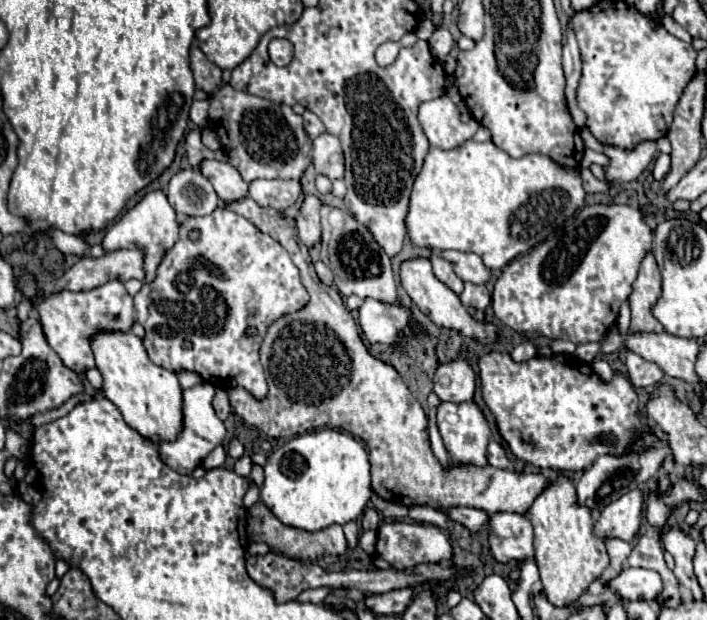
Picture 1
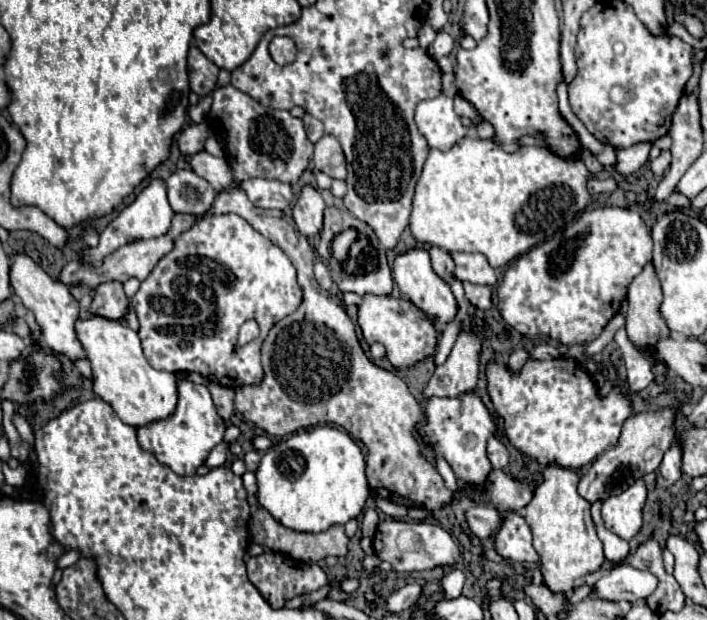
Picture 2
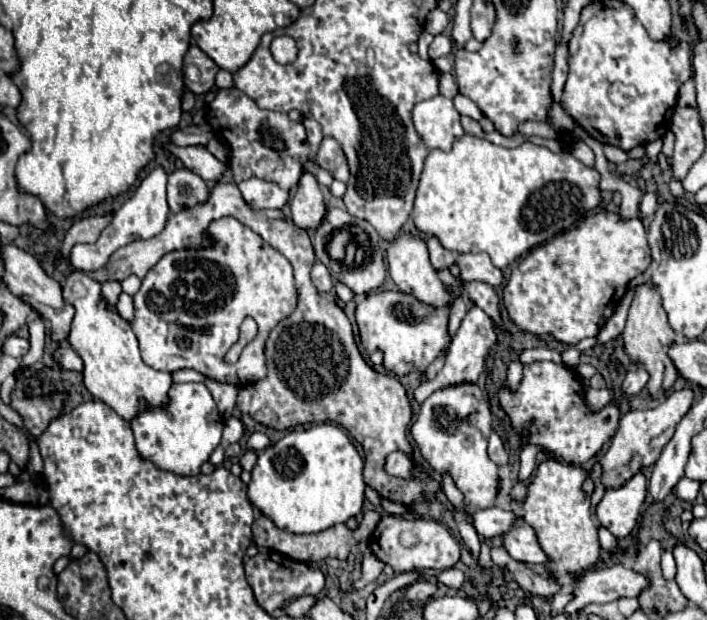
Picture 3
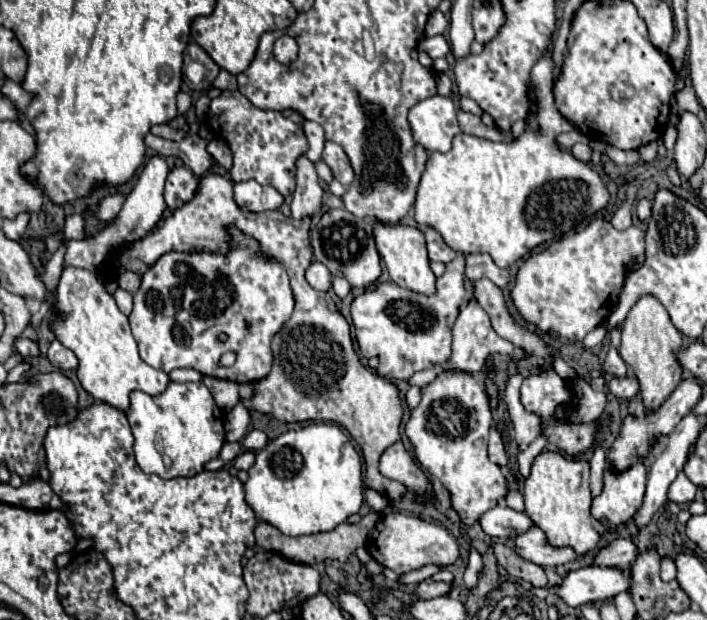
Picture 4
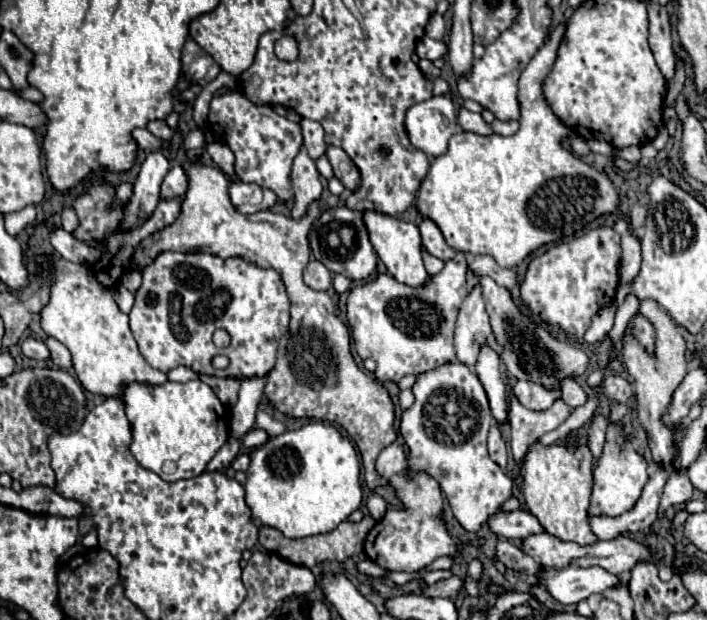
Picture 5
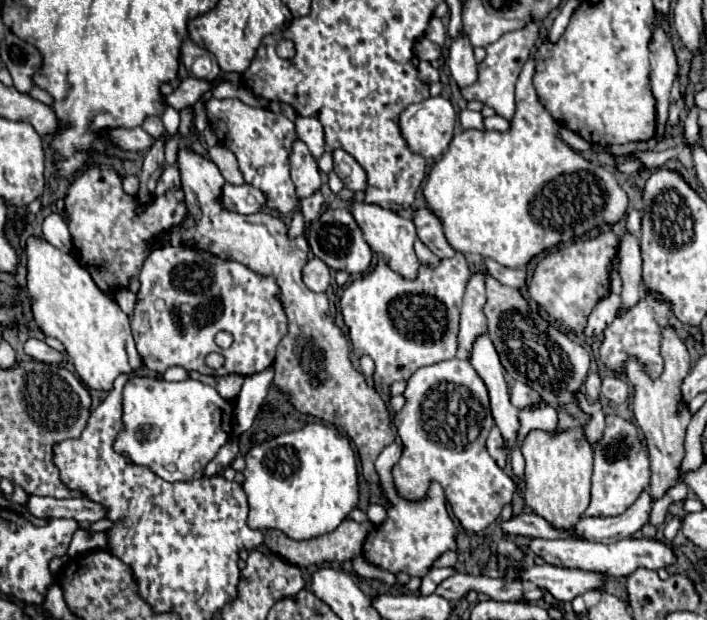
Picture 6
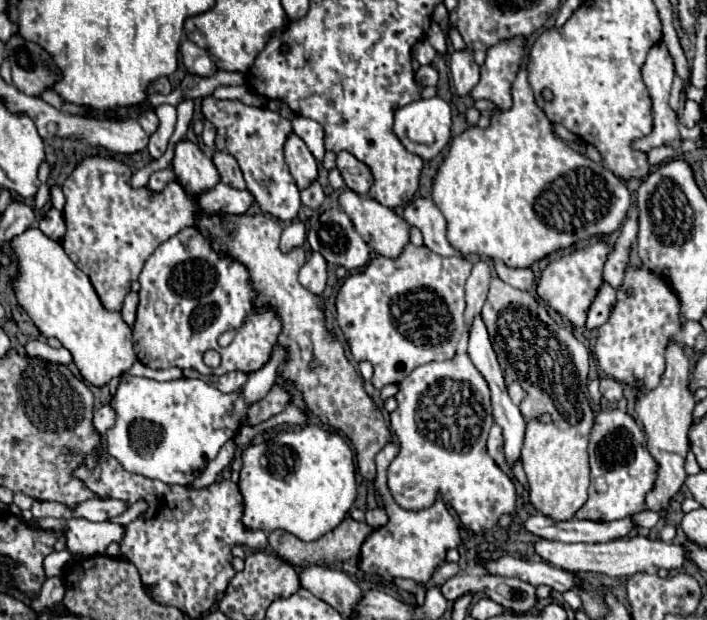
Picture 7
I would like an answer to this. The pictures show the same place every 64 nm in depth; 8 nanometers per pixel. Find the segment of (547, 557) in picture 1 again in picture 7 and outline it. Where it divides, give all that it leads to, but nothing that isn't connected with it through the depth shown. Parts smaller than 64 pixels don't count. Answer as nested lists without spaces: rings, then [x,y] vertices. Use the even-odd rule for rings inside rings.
[[[498,276],[490,282],[482,318],[506,380],[516,380],[526,392],[520,410],[526,420],[522,464],[530,484],[530,502],[554,520],[570,520],[586,502],[590,486],[586,452],[594,424],[594,412],[586,394],[590,350],[572,330],[560,326],[548,314],[546,304],[528,292],[512,288]],[[544,414],[550,416],[550,422],[540,422]]]

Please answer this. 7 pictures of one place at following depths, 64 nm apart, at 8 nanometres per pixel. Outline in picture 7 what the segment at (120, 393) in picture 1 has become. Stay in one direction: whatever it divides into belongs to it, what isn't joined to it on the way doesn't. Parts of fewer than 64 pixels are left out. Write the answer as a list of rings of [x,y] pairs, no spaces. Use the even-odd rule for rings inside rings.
[[[28,228],[10,240],[10,248],[18,260],[18,274],[12,278],[18,304],[46,338],[54,336],[70,350],[84,380],[94,386],[104,386],[126,372],[126,368],[132,368],[136,362],[132,330],[120,312],[108,312],[100,304],[88,276],[66,256],[60,242],[44,236],[40,228]]]

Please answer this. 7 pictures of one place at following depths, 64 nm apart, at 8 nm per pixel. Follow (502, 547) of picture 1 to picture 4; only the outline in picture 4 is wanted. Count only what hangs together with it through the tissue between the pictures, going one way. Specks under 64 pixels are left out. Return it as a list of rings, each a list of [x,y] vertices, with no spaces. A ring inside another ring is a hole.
[[[532,528],[516,536],[514,550],[518,552],[518,556],[532,560],[542,568],[562,566],[578,560],[578,554],[574,552],[574,548],[554,548],[552,544],[546,544],[546,534],[540,528]]]

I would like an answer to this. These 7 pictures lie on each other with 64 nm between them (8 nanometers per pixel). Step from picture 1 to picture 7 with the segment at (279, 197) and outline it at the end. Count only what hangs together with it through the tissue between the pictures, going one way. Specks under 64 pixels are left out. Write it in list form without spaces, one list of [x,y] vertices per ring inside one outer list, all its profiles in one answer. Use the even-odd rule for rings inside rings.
[[[90,156],[72,170],[72,174],[66,178],[66,182],[62,186],[64,196],[66,196],[66,204],[62,210],[64,220],[66,220],[66,234],[60,244],[62,244],[64,252],[70,256],[70,260],[82,272],[86,272],[102,306],[110,312],[122,310],[122,302],[124,302],[126,294],[130,292],[130,284],[132,284],[132,280],[138,280],[138,274],[142,272],[142,266],[150,258],[150,254],[162,242],[166,242],[180,230],[192,226],[194,216],[206,216],[206,212],[244,214],[248,210],[248,206],[254,204],[254,198],[248,190],[236,190],[224,182],[218,182],[210,192],[202,192],[202,196],[198,196],[198,200],[190,200],[190,196],[186,196],[184,188],[178,182],[166,184],[166,188],[162,192],[150,192],[148,186],[132,188],[130,178],[132,178],[130,166],[126,166],[114,158]]]

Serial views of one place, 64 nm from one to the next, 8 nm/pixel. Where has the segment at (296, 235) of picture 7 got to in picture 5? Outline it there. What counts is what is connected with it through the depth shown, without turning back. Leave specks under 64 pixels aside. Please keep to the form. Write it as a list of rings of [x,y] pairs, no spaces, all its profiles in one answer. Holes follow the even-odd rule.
[[[302,146],[292,166],[292,186],[294,186],[294,208],[292,218],[300,220],[312,200],[318,200],[322,194],[320,174],[314,160],[310,160],[306,148]]]

